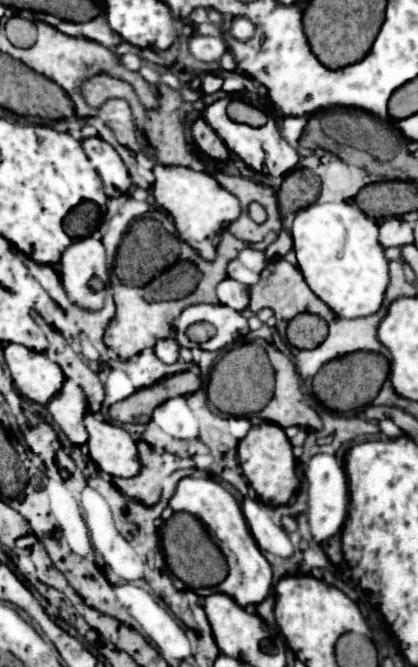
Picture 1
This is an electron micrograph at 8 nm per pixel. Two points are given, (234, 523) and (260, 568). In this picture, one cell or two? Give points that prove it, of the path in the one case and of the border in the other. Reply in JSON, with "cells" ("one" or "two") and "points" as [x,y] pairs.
{"cells":"one","points":[[248,544]]}

